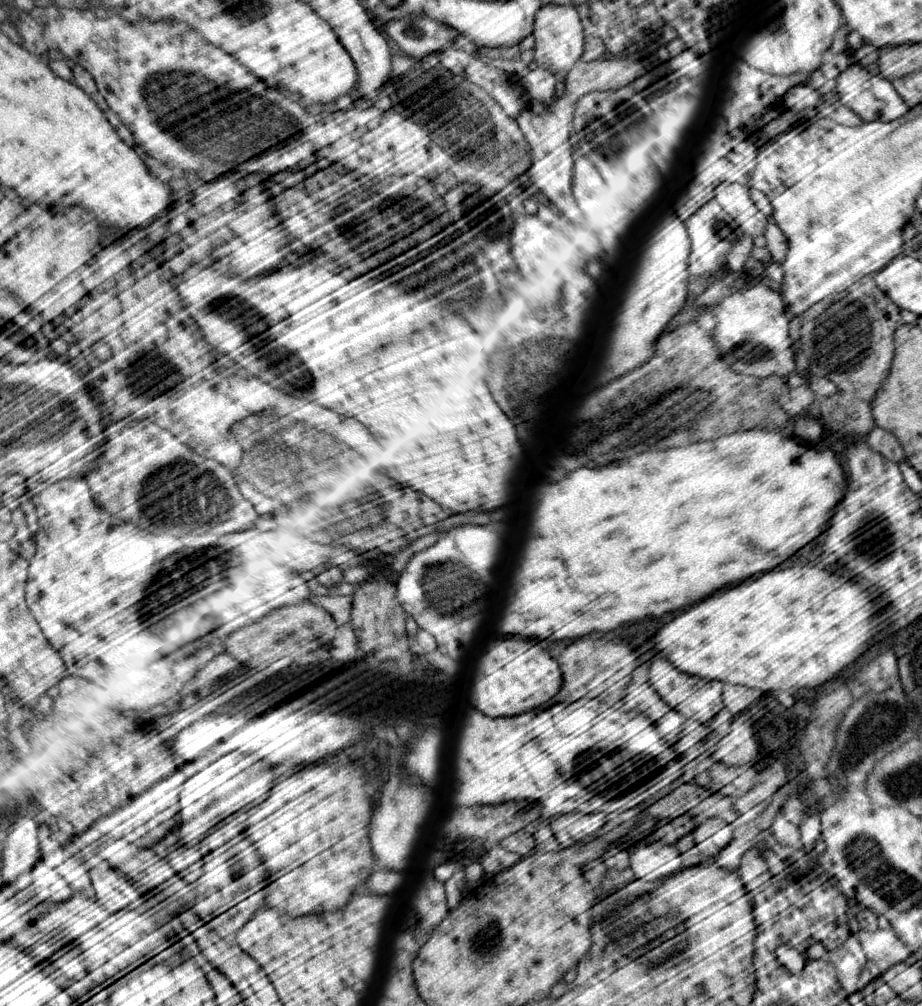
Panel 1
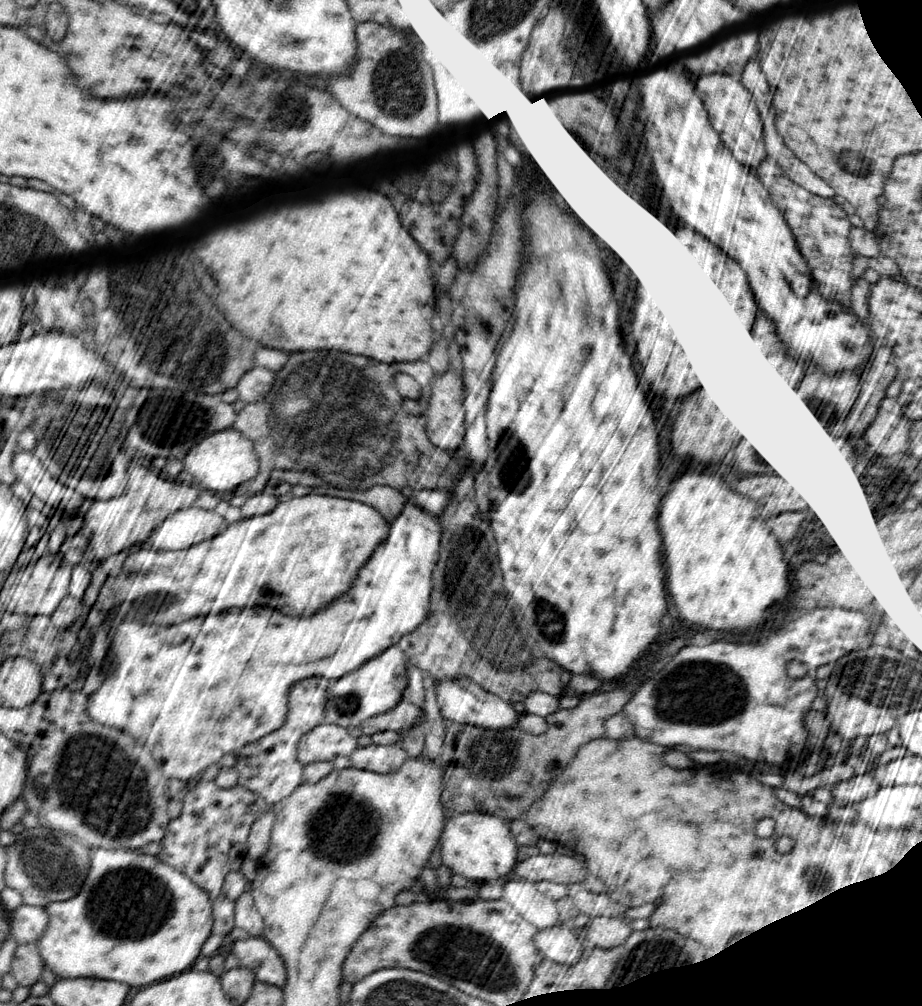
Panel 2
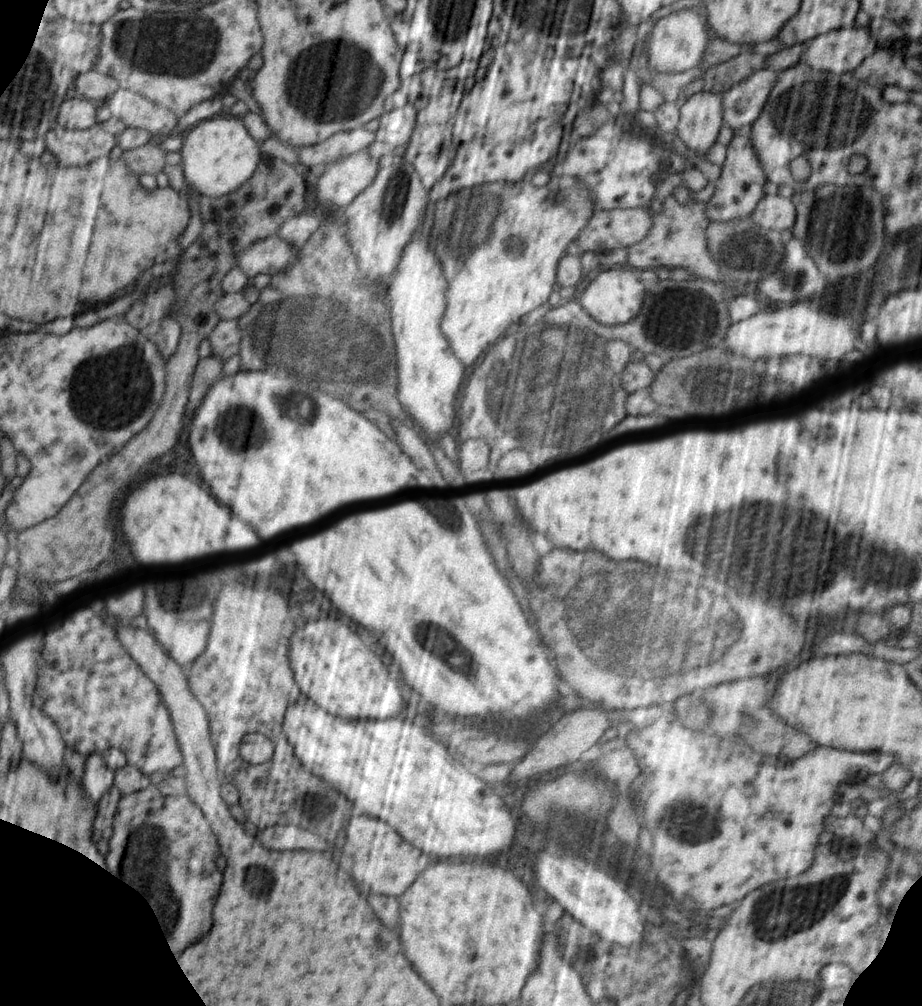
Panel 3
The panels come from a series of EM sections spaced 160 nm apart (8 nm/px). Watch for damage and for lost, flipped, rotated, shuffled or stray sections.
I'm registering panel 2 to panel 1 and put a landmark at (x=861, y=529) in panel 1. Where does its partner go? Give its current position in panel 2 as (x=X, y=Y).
(x=687, y=689)

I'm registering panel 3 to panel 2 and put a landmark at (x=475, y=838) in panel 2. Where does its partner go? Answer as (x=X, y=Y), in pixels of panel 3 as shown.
(x=230, y=145)

